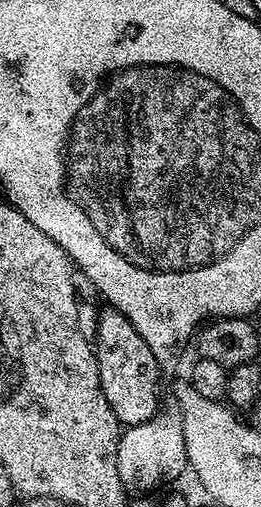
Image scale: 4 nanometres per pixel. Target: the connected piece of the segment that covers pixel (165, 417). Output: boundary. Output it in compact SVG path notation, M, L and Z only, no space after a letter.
M172 393L159 398L156 413L140 425L126 427L117 443L117 469L121 483L128 491L148 491L162 480L178 478L187 470L187 444L184 441L183 413L180 401Z

